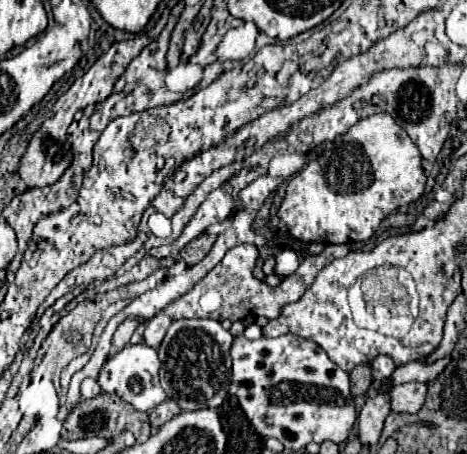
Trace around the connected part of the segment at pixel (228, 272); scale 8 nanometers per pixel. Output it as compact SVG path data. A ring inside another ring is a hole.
M237 245L237 247L229 249L225 253L225 257L191 291L187 291L185 295L181 295L179 299L175 299L171 305L167 305L163 311L159 311L153 319L149 319L145 323L143 341L149 347L157 349L161 345L161 341L163 341L169 325L173 321L179 321L179 319L195 319L195 317L197 319L209 317L209 319L217 319L217 321L225 319L225 315L221 313L223 307L225 307L225 295L227 295L227 301L233 301L233 321L239 321L239 319L243 319L247 315L251 315L251 317L267 317L271 321L271 319L279 317L283 305L291 305L291 303L299 301L299 297L303 297L303 293L313 285L317 273L327 263L331 263L337 257L347 255L349 251L351 251L349 245L327 245L321 255L307 255L303 259L303 263L299 265L299 269L289 279L285 279L279 287L273 289L267 283L255 279L253 273L251 273L253 267L255 267L255 261L259 257L257 247L255 245Z

